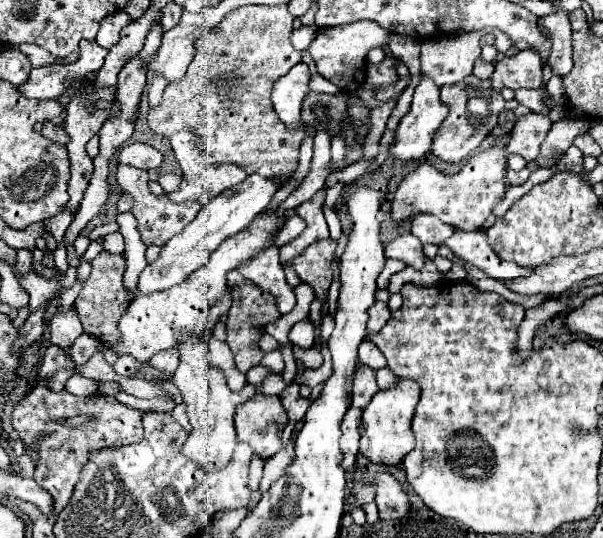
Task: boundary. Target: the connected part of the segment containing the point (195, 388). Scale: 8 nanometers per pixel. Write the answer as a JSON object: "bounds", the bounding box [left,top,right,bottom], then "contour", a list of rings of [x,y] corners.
{"bounds":[173,337,287,471],"contour":[[[191,337],[185,343],[177,345],[177,349],[181,353],[181,363],[179,363],[173,379],[175,379],[175,385],[181,391],[183,401],[187,405],[189,423],[193,425],[193,431],[187,437],[187,441],[183,443],[181,453],[187,459],[195,461],[199,467],[203,467],[203,471],[219,471],[229,463],[229,459],[235,451],[235,445],[237,445],[237,435],[235,435],[235,427],[233,427],[235,407],[239,403],[245,403],[247,399],[251,399],[255,393],[281,395],[285,391],[287,383],[281,375],[271,373],[263,379],[261,385],[257,385],[257,389],[255,389],[253,383],[246,383],[243,391],[235,393],[227,387],[223,373],[219,369],[209,367],[209,363],[207,363],[207,345],[201,337]]]}

